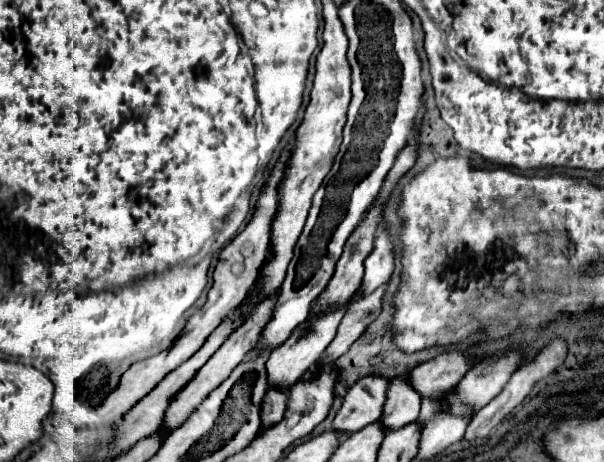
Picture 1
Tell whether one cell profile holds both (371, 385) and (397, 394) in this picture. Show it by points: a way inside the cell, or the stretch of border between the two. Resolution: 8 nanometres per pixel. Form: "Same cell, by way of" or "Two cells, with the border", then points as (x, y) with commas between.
Two cells, with the border (379, 421), (380, 416), (382, 416), (383, 414), (384, 404), (387, 398), (387, 389), (391, 381)

